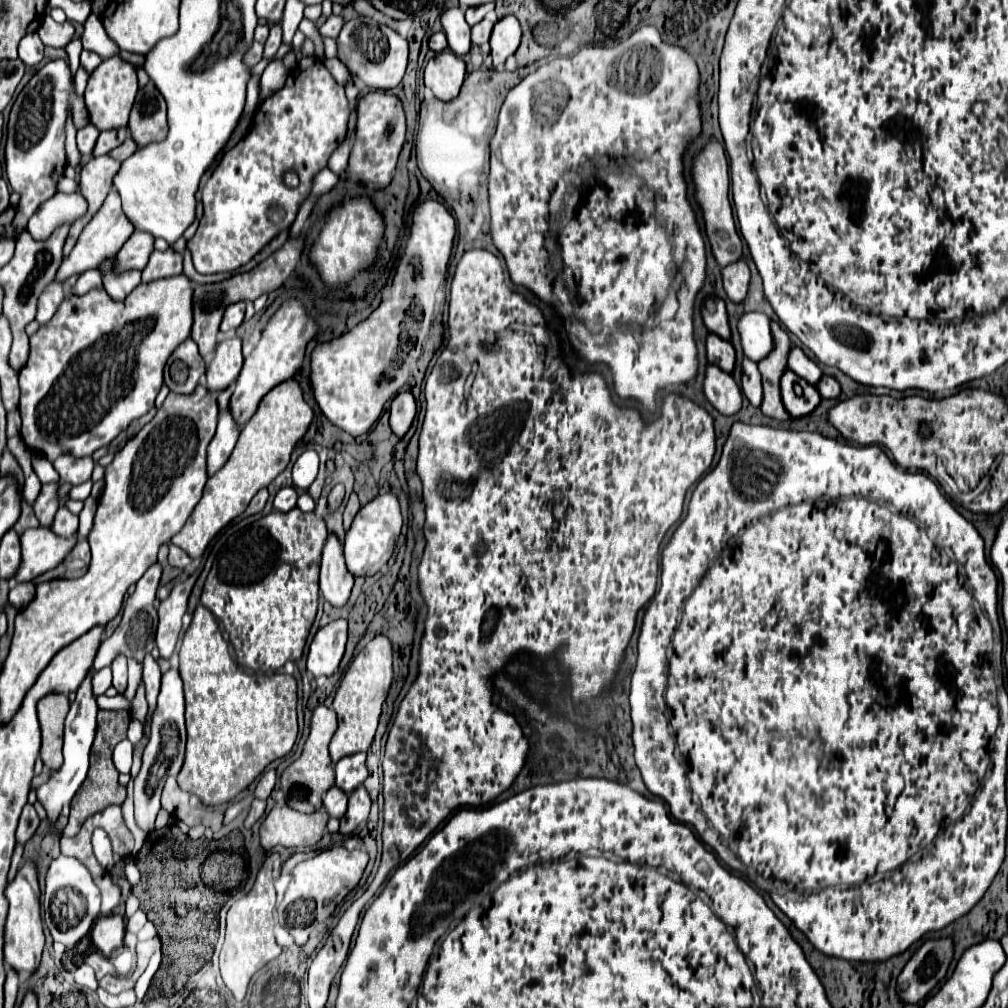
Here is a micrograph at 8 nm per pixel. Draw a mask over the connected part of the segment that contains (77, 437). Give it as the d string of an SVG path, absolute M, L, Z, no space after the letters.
M185 274L155 280L155 282L149 282L149 284L139 284L123 302L111 300L111 296L105 292L105 288L89 290L83 296L73 296L73 294L65 296L65 300L57 308L55 316L51 318L51 322L41 324L39 330L33 336L29 336L29 344L31 344L29 360L19 372L19 388L21 388L19 414L21 414L21 422L23 422L21 424L21 438L27 444L27 448L43 454L49 462L55 462L55 458L65 454L65 452L69 452L71 456L83 458L83 456L91 456L95 450L107 446L133 420L141 418L143 414L147 414L153 408L155 396L157 396L157 392L163 384L163 366L165 366L167 358L171 356L171 352L175 350L175 346L179 346L179 342L183 342L183 338L189 338L191 324L193 324L193 286L191 286L191 280Z

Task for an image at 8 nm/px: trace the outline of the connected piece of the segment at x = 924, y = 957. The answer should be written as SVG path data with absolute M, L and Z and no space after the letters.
M951 938L925 940L897 978L897 992L901 1000L909 1004L923 1000L941 980L945 980L953 954L955 944Z

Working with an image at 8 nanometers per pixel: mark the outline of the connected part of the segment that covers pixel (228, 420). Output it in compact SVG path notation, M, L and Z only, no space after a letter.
M229 408L221 410L217 432L215 432L215 436L209 444L209 450L207 450L207 472L209 472L209 476L213 476L227 462L227 458L231 456L233 446L239 438L239 432L241 432L241 426L235 422L231 410Z

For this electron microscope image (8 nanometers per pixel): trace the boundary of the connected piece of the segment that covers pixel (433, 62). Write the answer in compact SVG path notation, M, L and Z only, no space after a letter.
M451 50L439 52L425 66L425 86L439 100L455 98L455 94L459 94L463 78L465 78L465 62Z

